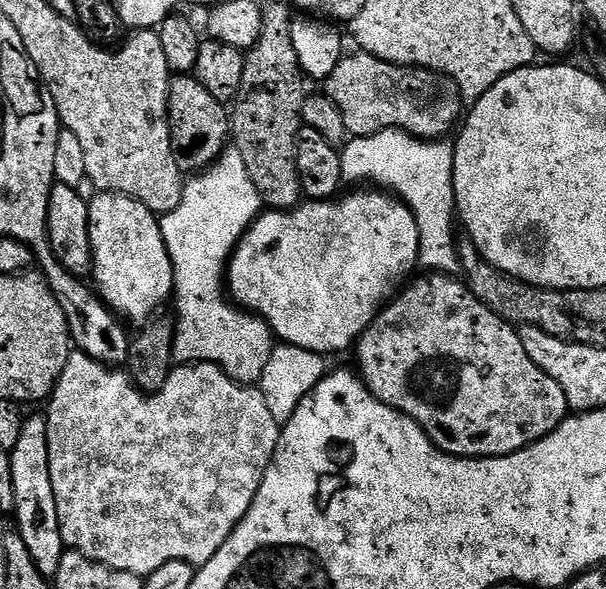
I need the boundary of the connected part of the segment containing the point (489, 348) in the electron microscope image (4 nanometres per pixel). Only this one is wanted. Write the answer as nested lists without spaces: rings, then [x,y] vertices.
[[[436,272],[424,276],[406,285],[355,343],[356,369],[375,397],[413,418],[440,450],[459,458],[514,454],[565,421],[570,409],[563,388],[527,356],[520,333],[479,301],[460,277]]]

